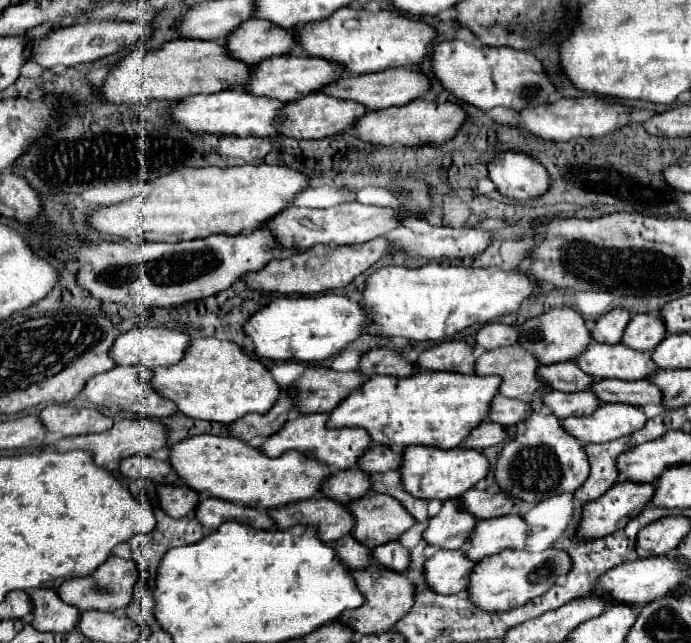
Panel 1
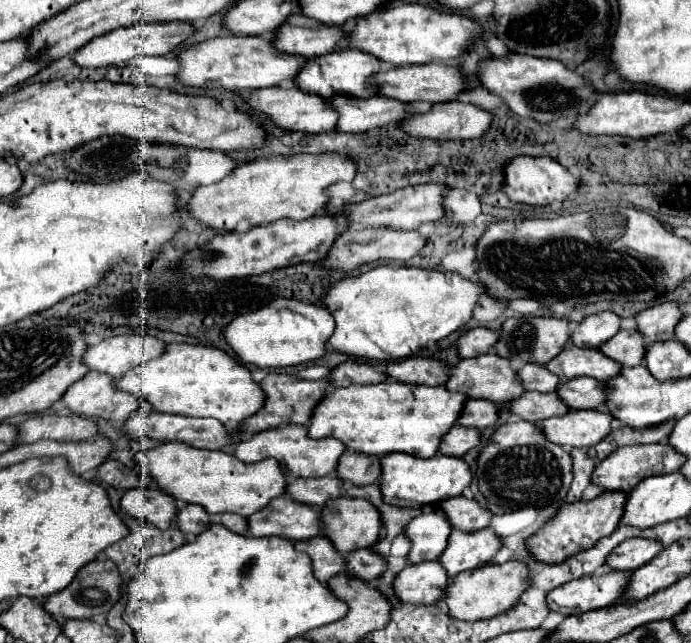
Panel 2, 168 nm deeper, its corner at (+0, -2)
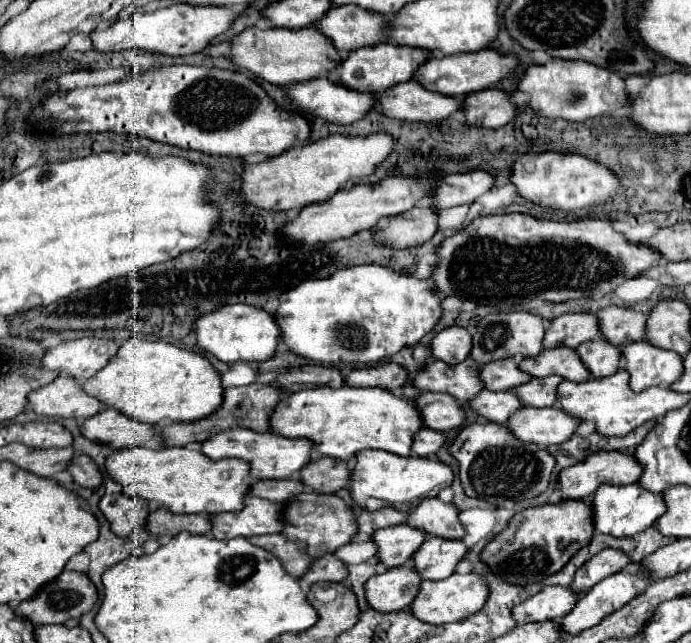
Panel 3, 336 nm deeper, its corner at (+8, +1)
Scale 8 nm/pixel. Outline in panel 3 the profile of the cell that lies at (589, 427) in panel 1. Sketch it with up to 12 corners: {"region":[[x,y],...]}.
{"region":[[523,406],[505,428],[537,446],[567,442],[581,422],[557,408]]}

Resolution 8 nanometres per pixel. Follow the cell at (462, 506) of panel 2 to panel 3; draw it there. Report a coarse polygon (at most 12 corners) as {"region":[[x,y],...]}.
{"region":[[425,498],[407,524],[437,538],[461,540],[459,510]]}

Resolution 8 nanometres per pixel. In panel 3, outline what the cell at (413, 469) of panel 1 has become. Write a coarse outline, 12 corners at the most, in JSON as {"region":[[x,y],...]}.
{"region":[[387,451],[357,452],[351,498],[387,504],[437,496],[447,464]]}

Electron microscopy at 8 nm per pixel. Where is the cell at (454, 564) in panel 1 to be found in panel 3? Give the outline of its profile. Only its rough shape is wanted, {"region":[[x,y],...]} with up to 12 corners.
{"region":[[391,568],[365,582],[377,612],[411,606],[421,576]]}

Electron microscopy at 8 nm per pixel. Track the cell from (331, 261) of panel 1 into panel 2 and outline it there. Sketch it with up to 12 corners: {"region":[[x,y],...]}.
{"region":[[341,231],[323,269],[351,273],[379,259],[407,261],[425,237],[415,231]]}

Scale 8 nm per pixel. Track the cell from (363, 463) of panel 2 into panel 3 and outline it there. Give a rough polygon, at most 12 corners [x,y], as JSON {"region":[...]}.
{"region":[[311,458],[299,480],[319,494],[349,484],[349,464]]}

